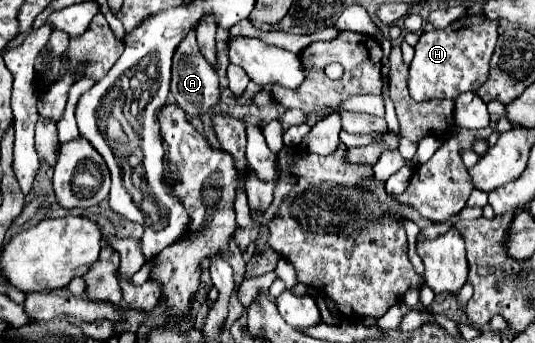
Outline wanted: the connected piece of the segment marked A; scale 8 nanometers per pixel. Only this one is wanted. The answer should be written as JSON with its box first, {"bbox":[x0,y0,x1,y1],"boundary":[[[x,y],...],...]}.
{"bbox":[172,28,218,116],"boundary":[[[192,28],[184,40],[178,44],[174,52],[174,64],[172,64],[172,96],[176,98],[178,106],[188,116],[208,114],[212,106],[218,102],[218,74],[214,66],[202,56],[198,44],[196,44],[196,30]]]}

